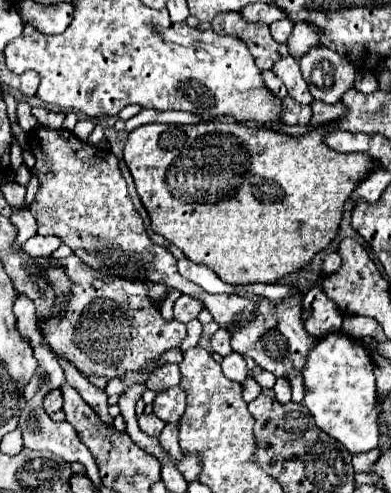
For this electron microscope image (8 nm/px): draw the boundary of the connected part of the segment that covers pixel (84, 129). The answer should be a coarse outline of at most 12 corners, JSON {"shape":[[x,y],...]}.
{"shape":[[80,119],[74,127],[76,137],[86,141],[94,129],[94,121]]}

